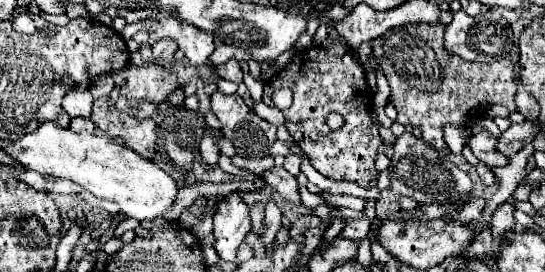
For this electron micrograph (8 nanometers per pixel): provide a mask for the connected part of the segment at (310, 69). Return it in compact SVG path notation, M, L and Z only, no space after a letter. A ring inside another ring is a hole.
M331 23L331 47L309 47L293 55L291 63L265 83L263 103L273 107L273 93L281 87L293 91L293 105L283 109L285 127L295 143L307 153L311 165L331 181L349 181L367 187L375 171L377 147L381 145L379 129L373 125L373 91L367 85L365 71L355 59L353 49L337 35ZM337 111L345 117L345 125L337 131L325 125L327 113Z

